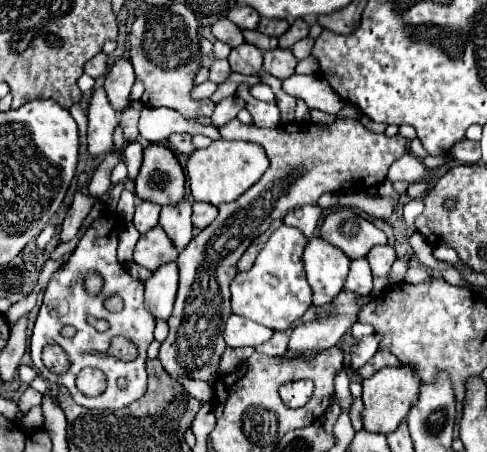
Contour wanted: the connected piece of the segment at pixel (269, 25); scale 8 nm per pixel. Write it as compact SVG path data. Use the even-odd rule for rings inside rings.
M261 17L259 21L259 31L263 31L265 35L271 35L271 37L281 37L285 31L287 31L289 23L283 21L283 19L267 19L267 17Z

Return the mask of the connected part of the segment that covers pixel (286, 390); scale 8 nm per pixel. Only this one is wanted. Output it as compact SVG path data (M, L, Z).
M304 379L299 381L289 382L279 389L279 395L283 399L283 403L291 409L303 407L309 403L311 395L313 395L314 384L311 380Z

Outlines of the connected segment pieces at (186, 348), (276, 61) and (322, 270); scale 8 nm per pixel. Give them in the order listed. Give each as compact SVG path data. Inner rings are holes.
M233 119L219 133L227 141L243 139L263 145L271 165L251 191L245 191L235 203L223 203L217 219L179 253L179 293L171 319L167 321L169 335L159 351L159 359L173 379L189 377L209 381L217 377L217 365L227 347L223 341L223 323L231 315L229 283L237 275L237 261L253 239L265 233L275 219L283 219L289 209L317 203L323 193L375 187L375 183L387 177L391 163L407 151L407 141L401 135L387 137L373 133L357 119L337 119L327 127L293 121L275 129L259 129Z
M277 47L277 49L265 51L263 55L263 71L267 71L269 75L277 79L291 77L295 73L295 65L297 65L297 59L291 53L291 49Z
M309 239L303 253L303 265L313 289L313 305L325 305L333 301L333 297L345 287L349 263L351 259L347 259L343 251L325 239Z

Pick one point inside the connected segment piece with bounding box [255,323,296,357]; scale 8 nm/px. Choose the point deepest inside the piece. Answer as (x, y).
(276, 346)

